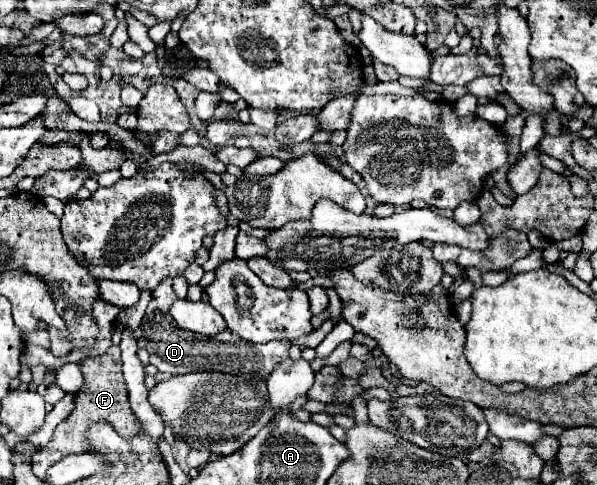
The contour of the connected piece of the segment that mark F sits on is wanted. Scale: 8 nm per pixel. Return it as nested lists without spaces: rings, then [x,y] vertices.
[[[111,345],[101,357],[83,359],[79,363],[79,367],[81,367],[81,373],[83,373],[83,387],[75,395],[75,407],[73,407],[71,415],[55,427],[51,441],[33,455],[33,465],[53,465],[53,463],[61,461],[61,457],[67,457],[67,455],[73,455],[73,453],[85,453],[87,451],[85,431],[97,421],[109,421],[115,427],[115,431],[119,435],[123,435],[123,439],[135,437],[141,429],[141,423],[137,421],[137,417],[131,411],[122,374],[119,345]]]

